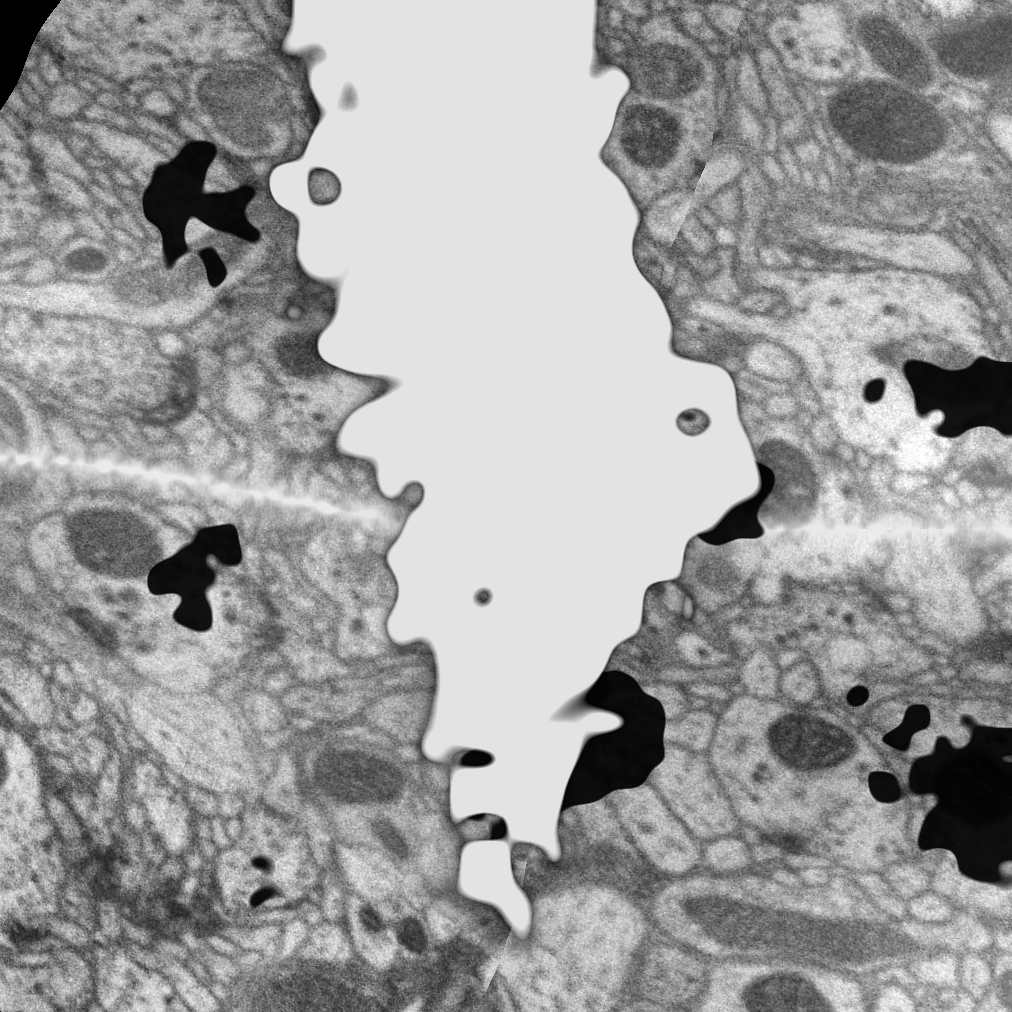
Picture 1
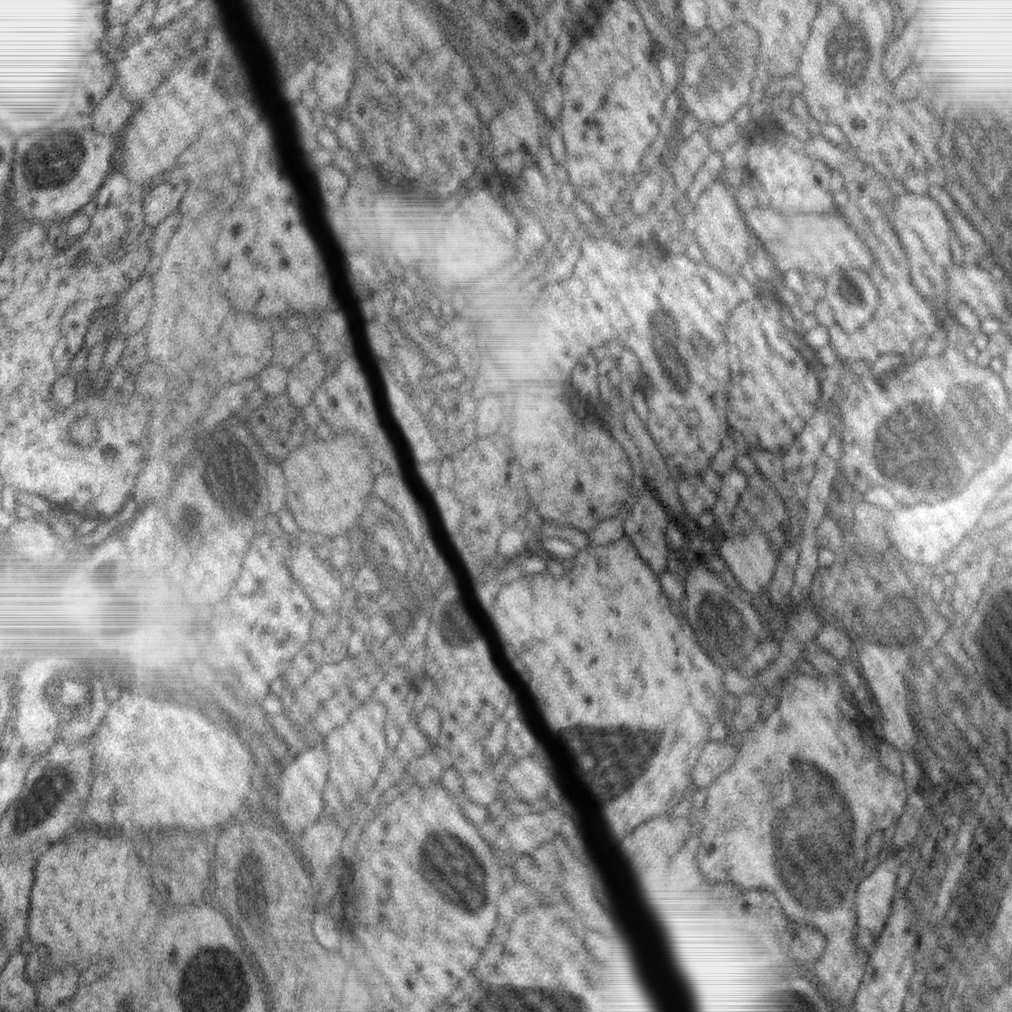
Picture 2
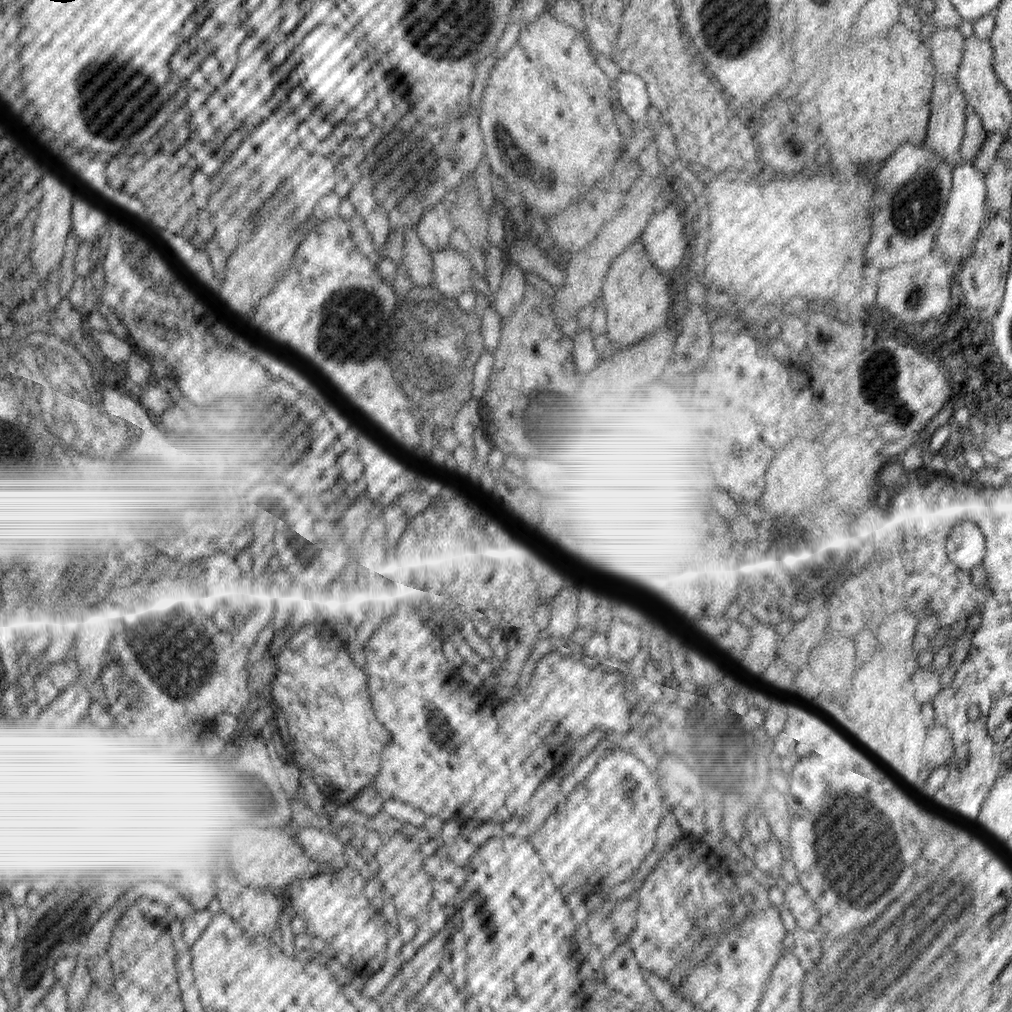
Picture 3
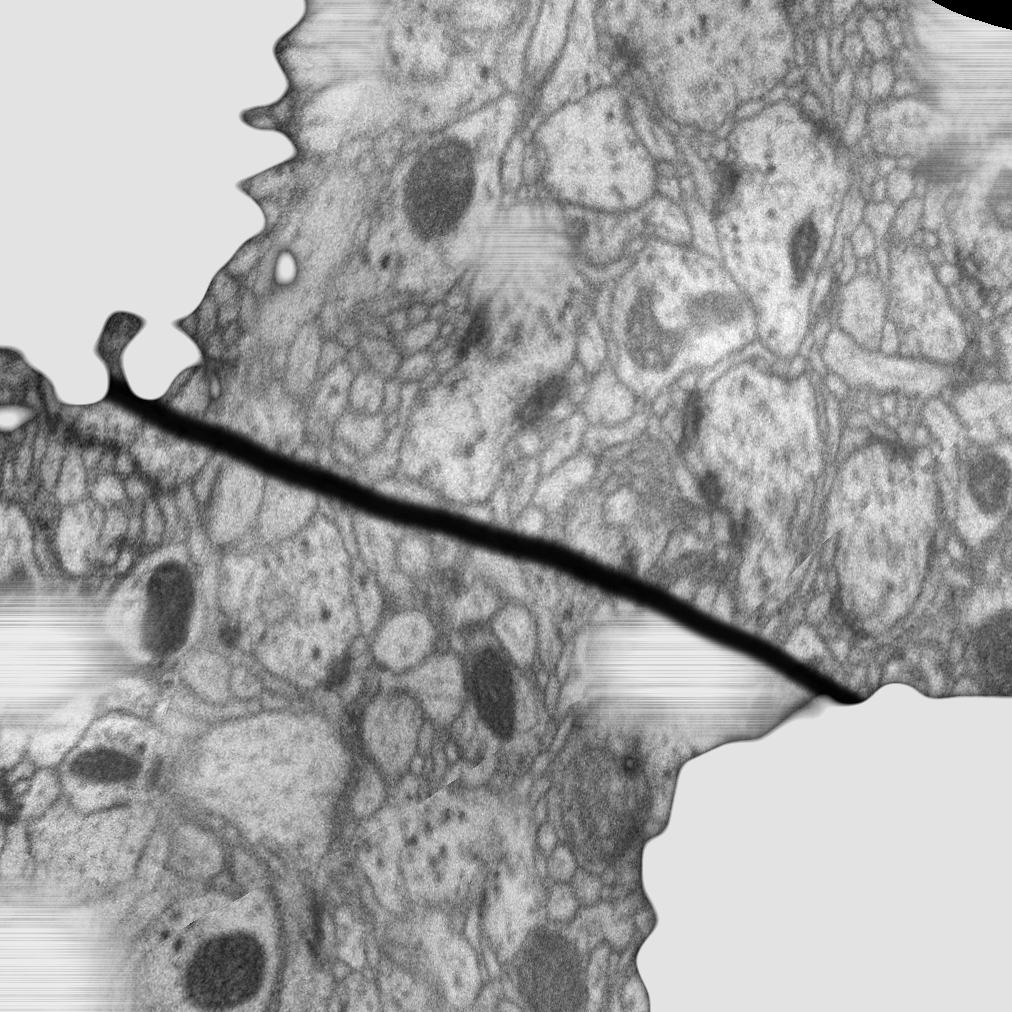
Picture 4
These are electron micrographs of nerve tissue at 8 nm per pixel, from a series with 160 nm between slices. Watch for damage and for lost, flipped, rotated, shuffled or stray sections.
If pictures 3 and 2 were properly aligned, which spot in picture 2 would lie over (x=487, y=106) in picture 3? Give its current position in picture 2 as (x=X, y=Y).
(x=486, y=930)

